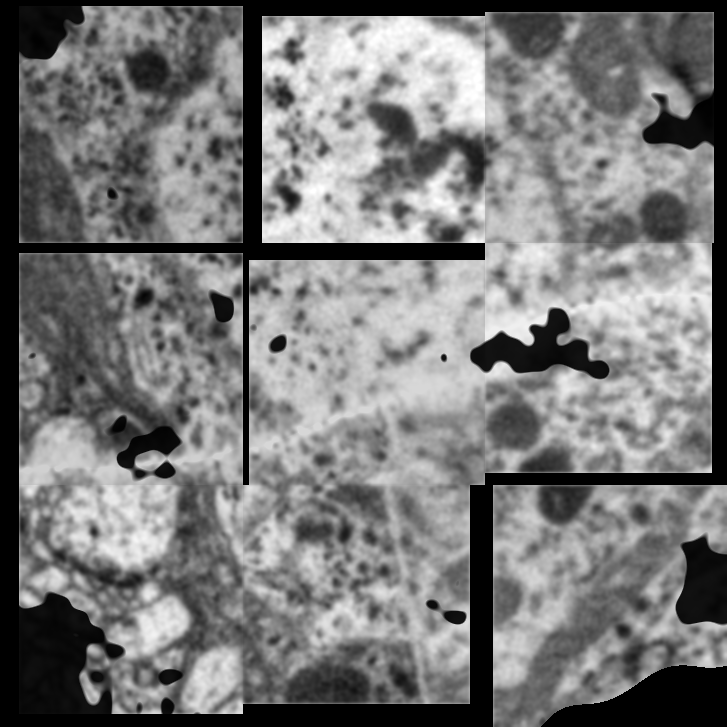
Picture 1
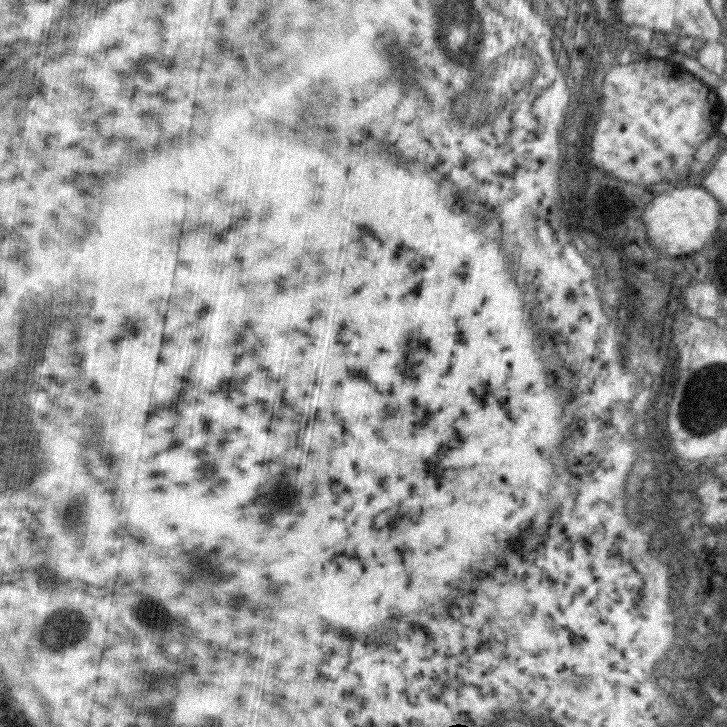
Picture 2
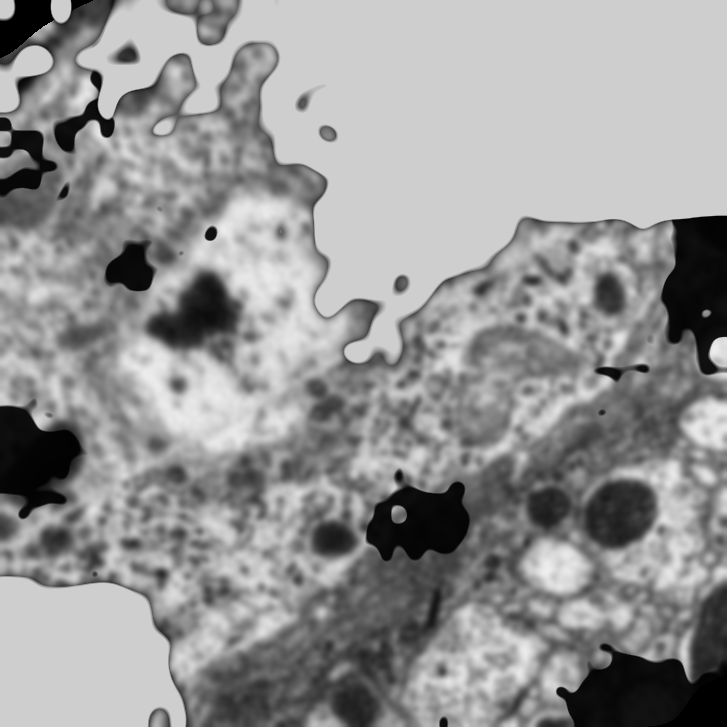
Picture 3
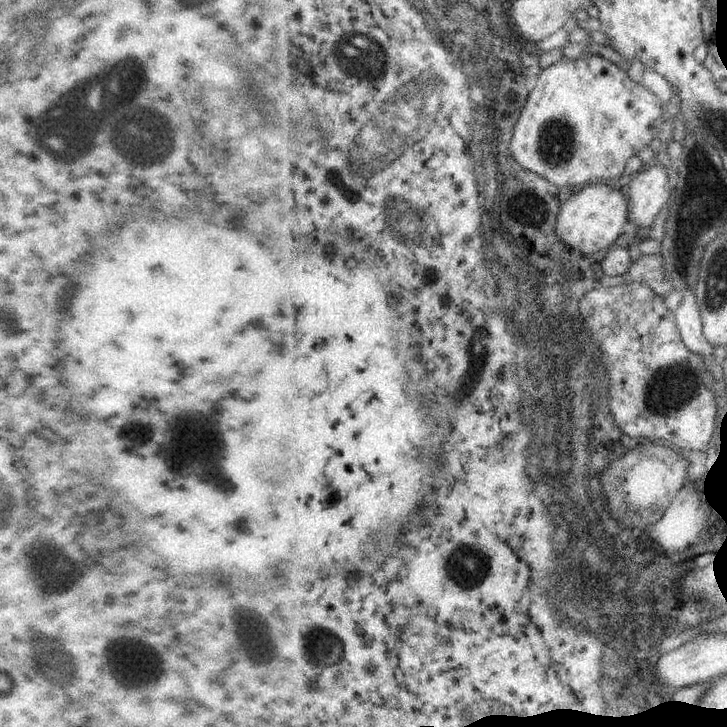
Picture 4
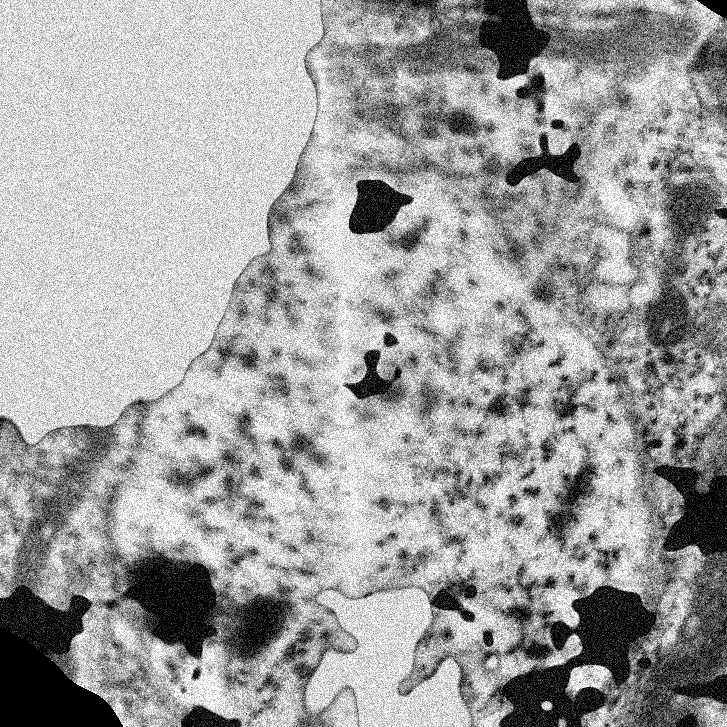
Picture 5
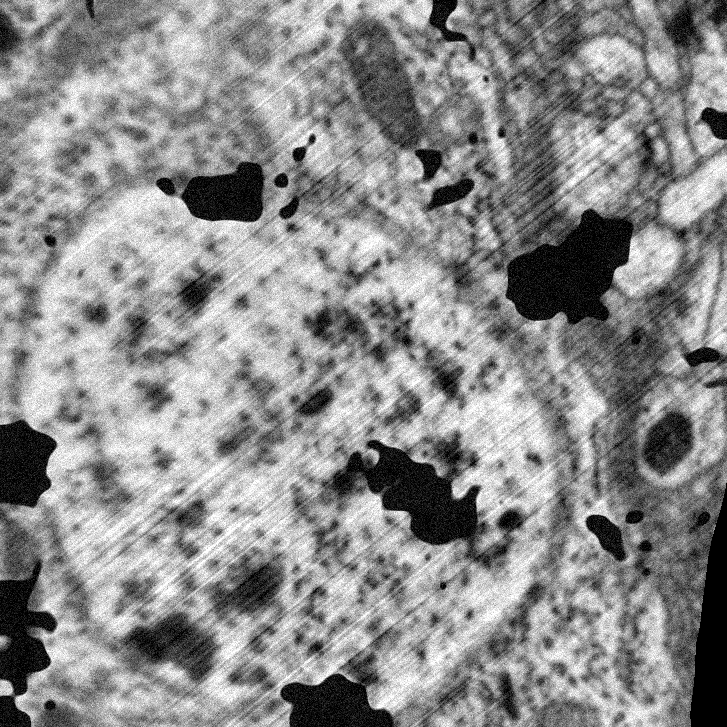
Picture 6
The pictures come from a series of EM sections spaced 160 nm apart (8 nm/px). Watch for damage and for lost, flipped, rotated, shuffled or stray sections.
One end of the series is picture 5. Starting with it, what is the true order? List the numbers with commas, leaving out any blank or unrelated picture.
5, 6, 2, 1, 4, 3

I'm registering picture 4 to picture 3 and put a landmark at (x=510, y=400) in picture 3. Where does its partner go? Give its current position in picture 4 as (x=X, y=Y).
(x=406, y=190)

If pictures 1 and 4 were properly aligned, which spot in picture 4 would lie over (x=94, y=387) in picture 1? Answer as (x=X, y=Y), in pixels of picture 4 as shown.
(x=567, y=269)

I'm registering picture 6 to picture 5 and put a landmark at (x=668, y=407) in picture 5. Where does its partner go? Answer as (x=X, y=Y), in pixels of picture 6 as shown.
(x=469, y=210)

